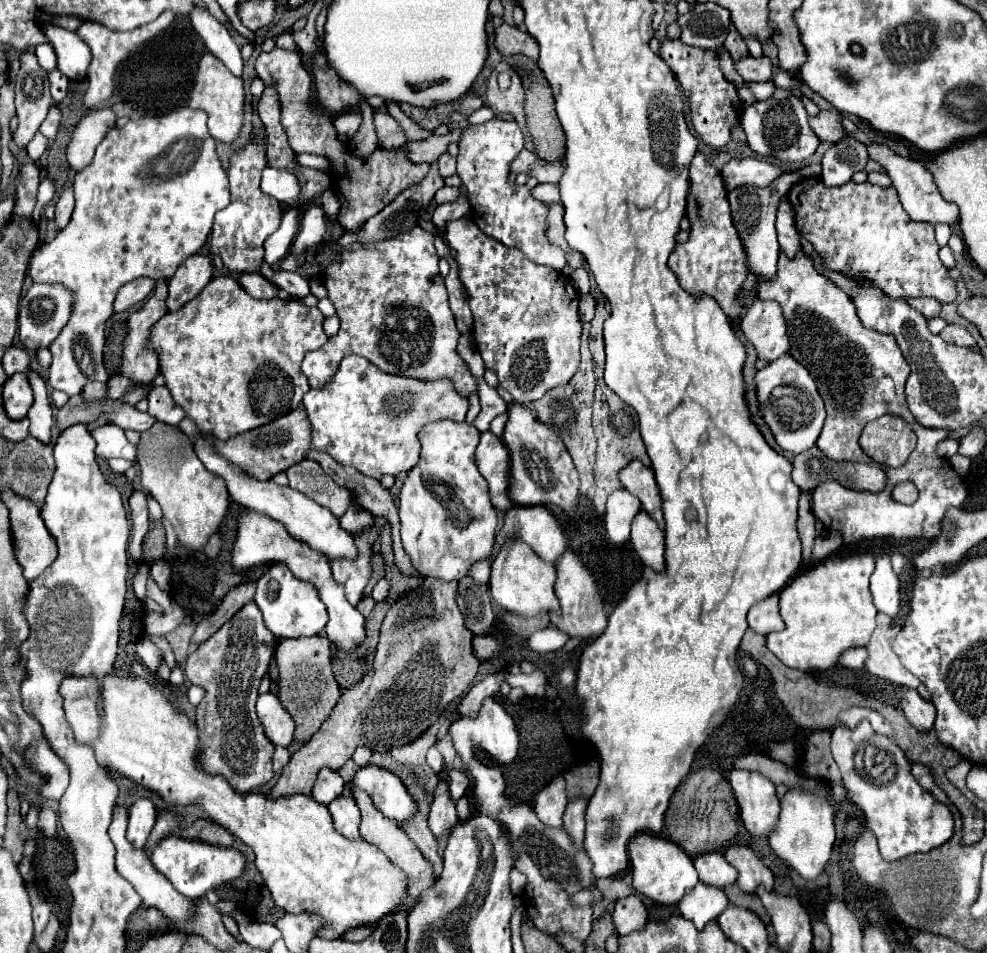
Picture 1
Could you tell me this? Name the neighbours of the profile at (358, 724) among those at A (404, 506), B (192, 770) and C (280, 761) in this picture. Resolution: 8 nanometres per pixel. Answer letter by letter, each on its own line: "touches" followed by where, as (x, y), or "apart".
A: touches (440, 578)
B: touches (288, 795)
C: touches (287, 764)

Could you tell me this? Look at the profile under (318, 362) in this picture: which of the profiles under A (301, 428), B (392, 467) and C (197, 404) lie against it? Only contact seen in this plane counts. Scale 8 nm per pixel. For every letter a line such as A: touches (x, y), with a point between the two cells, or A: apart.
A: apart
B: touches (391, 375)
C: touches (303, 360)

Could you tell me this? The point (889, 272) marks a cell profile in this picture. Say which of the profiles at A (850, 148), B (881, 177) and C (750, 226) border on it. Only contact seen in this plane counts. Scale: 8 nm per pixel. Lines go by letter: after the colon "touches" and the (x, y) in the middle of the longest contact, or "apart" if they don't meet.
A: touches (834, 185)
B: touches (878, 185)
C: touches (794, 185)

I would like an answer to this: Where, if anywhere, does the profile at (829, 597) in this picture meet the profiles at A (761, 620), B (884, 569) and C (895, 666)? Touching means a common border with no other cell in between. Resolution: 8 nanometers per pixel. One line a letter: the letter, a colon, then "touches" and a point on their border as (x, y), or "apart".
A: touches (780, 616)
B: touches (869, 587)
C: touches (873, 630)

